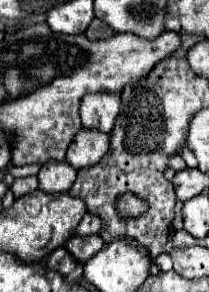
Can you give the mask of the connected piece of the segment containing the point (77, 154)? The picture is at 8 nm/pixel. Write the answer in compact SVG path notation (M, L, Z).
M79 130L75 142L71 142L67 150L65 162L69 162L75 170L97 164L109 150L109 136L99 134L99 130Z

